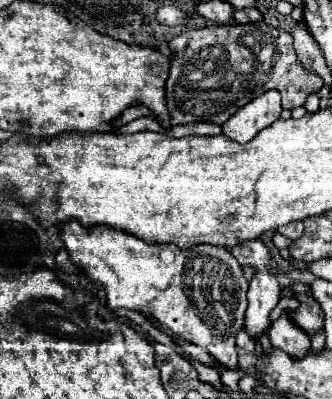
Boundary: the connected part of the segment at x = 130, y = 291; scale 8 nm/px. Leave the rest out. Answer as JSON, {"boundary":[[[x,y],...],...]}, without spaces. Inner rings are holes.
{"boundary":[[[70,219],[62,223],[60,239],[64,247],[68,249],[70,261],[84,269],[84,273],[90,273],[92,281],[102,283],[108,299],[110,309],[134,309],[142,311],[146,315],[152,315],[158,319],[162,327],[166,327],[174,337],[180,337],[182,341],[200,345],[206,349],[216,361],[222,361],[222,365],[236,369],[236,333],[244,323],[246,313],[246,291],[248,281],[242,275],[242,267],[238,265],[236,257],[226,247],[216,245],[194,245],[192,249],[178,249],[174,243],[146,243],[140,237],[134,237],[122,229],[112,229],[108,225],[94,225],[84,227],[80,221]],[[164,247],[170,247],[176,253],[176,261],[172,265],[164,265],[160,261],[160,251]]]}

